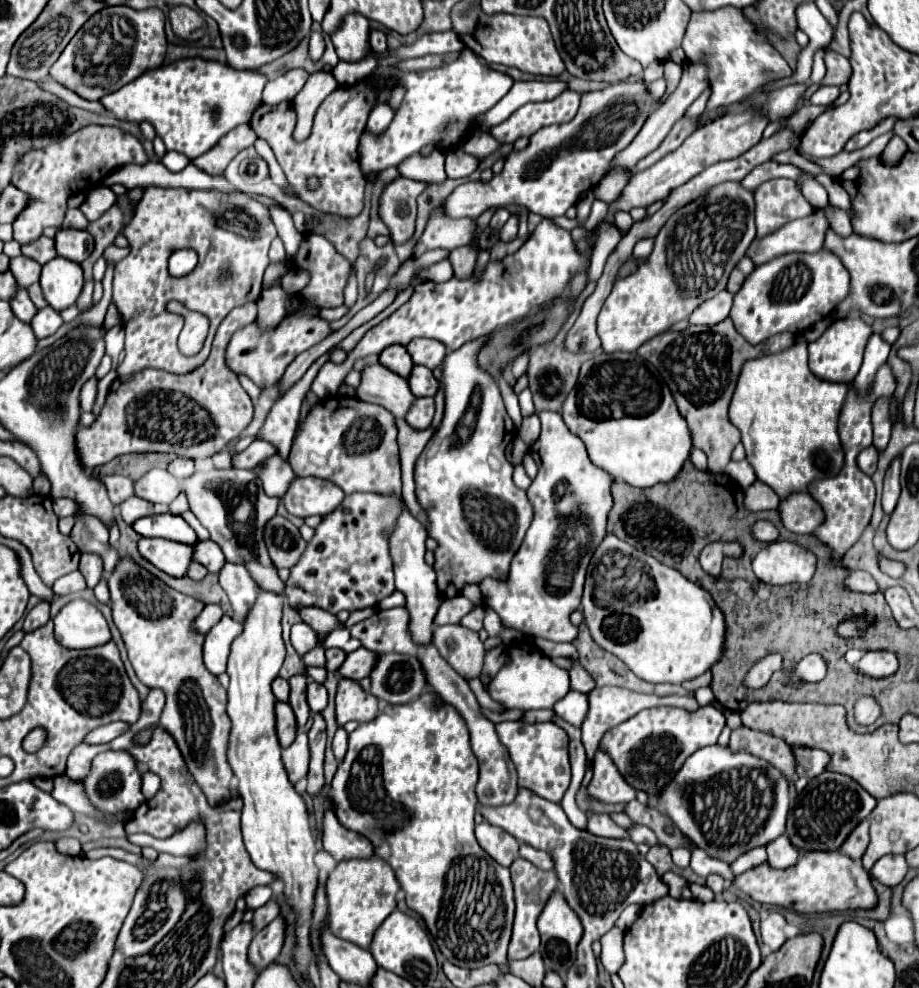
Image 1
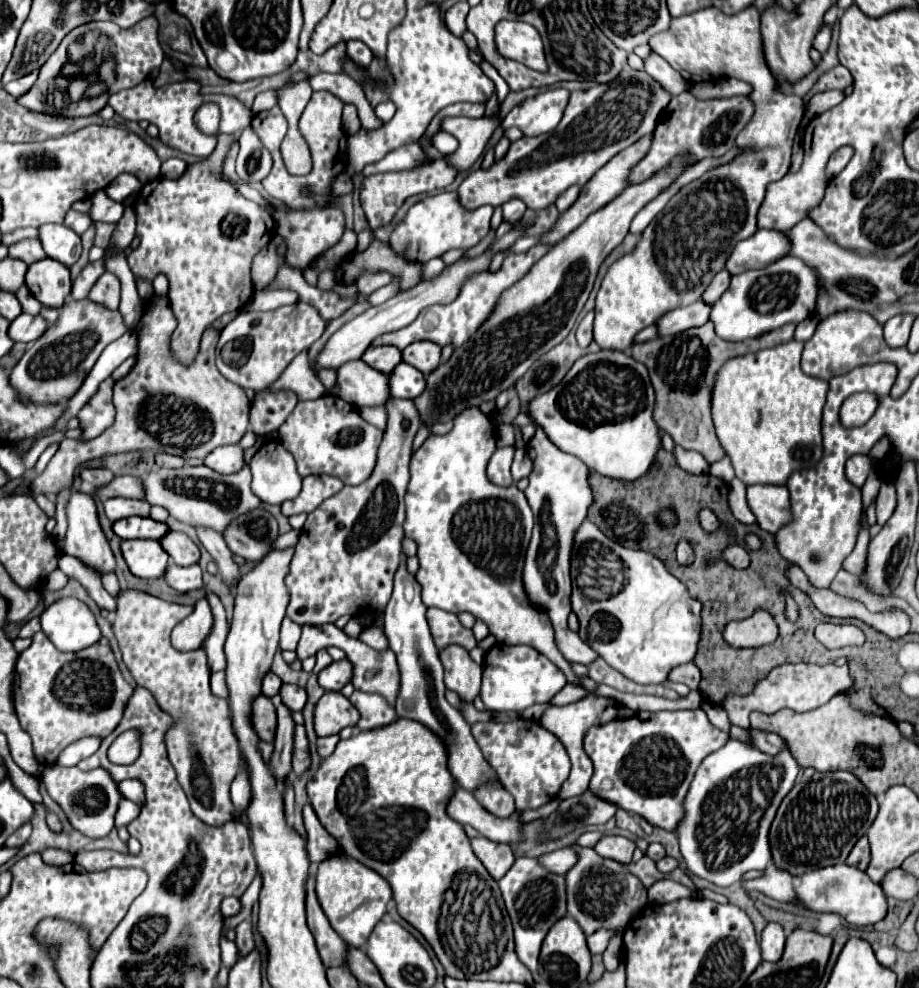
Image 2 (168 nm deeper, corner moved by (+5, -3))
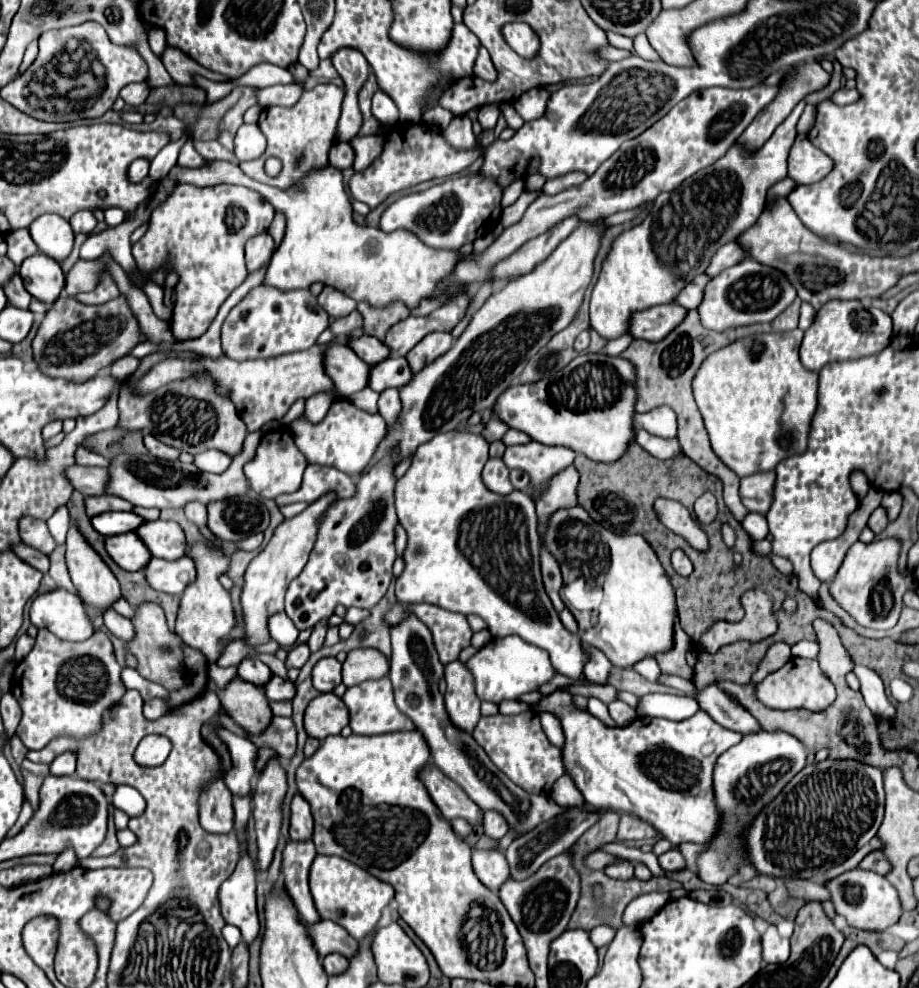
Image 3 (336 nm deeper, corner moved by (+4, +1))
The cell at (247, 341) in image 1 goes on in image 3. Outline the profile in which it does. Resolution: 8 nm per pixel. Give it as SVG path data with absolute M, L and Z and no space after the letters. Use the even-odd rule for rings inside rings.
M259 285L247 293L227 315L221 329L223 353L231 359L245 361L257 357L277 357L293 351L309 349L317 337L329 327L329 315L317 303L309 289L277 291L269 285Z

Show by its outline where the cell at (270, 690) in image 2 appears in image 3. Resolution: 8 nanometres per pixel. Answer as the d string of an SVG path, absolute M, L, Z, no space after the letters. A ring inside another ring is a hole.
M247 657L247 659L243 659L243 661L239 663L239 667L237 667L237 677L241 677L243 681L253 683L253 685L257 685L257 687L261 687L261 685L265 685L265 683L269 681L271 671L269 671L269 667L267 667L265 663L261 663L257 657Z

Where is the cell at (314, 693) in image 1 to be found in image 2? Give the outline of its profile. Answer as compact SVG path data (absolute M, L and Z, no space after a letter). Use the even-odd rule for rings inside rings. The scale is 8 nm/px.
M282 685L280 695L282 695L284 705L288 705L290 711L302 711L304 705L306 705L306 701L308 701L306 689L296 687L296 685Z

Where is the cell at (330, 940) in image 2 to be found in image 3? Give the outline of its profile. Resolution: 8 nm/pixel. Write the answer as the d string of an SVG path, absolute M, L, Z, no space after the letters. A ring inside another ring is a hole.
M287 841L281 861L285 891L305 923L317 923L319 919L313 897L309 893L309 867L315 855L313 841Z

